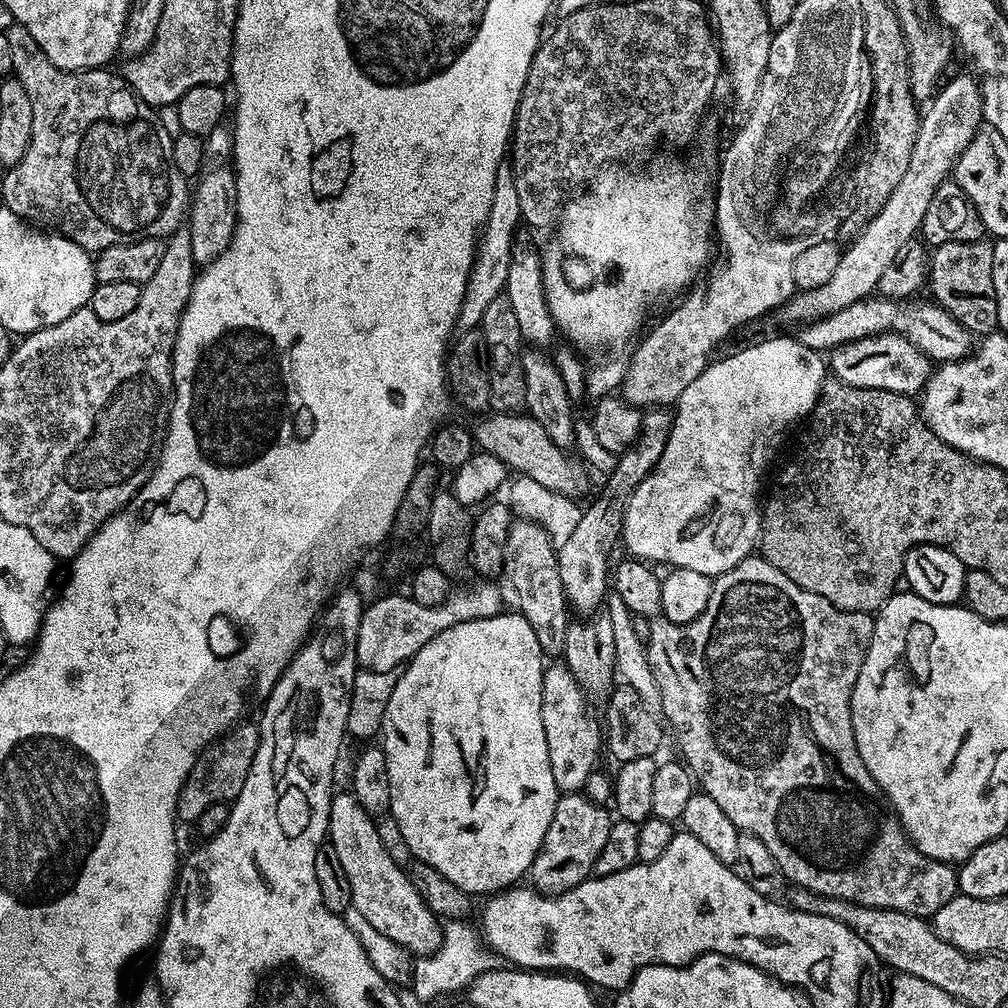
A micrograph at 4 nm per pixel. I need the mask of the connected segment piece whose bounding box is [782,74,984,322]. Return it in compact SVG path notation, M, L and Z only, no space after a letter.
M967 75L954 77L933 95L925 107L929 108L923 109L920 118L918 138L914 138L914 150L910 150L910 166L906 166L898 186L894 186L894 194L890 194L876 215L856 232L851 241L853 244L841 253L838 266L834 266L834 274L830 274L826 283L797 291L788 299L782 308L786 319L799 322L817 320L837 310L846 310L846 306L866 300L877 291L882 273L886 266L890 266L898 249L919 233L922 218L926 218L926 206L930 206L930 198L934 198L934 190L953 175L956 159L984 124L980 81L975 75Z

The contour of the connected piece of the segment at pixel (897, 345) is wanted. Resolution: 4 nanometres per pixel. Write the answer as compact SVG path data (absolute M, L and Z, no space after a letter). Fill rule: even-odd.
M883 332L831 349L830 372L843 384L859 388L877 388L891 392L916 394L923 389L934 371L933 361L919 352L904 336L896 332Z

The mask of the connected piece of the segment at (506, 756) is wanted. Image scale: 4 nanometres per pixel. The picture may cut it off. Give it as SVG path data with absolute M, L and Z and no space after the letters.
M501 611L500 615L490 620L471 620L458 622L450 630L442 630L418 654L408 661L402 674L396 676L394 694L390 694L388 709L378 733L388 763L390 778L390 806L388 812L398 822L398 830L402 830L402 838L406 838L406 846L410 846L413 857L426 866L434 866L438 874L446 874L458 890L473 894L475 897L491 897L503 892L509 886L516 886L520 880L529 875L532 857L540 848L540 838L546 834L548 820L554 818L554 806L558 793L554 786L554 774L548 772L548 751L546 750L546 734L540 731L540 715L542 700L540 699L540 678L544 676L544 668L540 659L542 653L538 646L538 638L532 636L530 622L526 622L519 611Z

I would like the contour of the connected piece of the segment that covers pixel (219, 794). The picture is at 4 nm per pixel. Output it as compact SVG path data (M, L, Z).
M248 723L237 724L201 752L182 786L176 803L176 814L181 821L195 822L208 807L215 804L228 804L238 798L242 786L246 786L246 774L250 774L254 754L258 754L260 745L259 723Z

